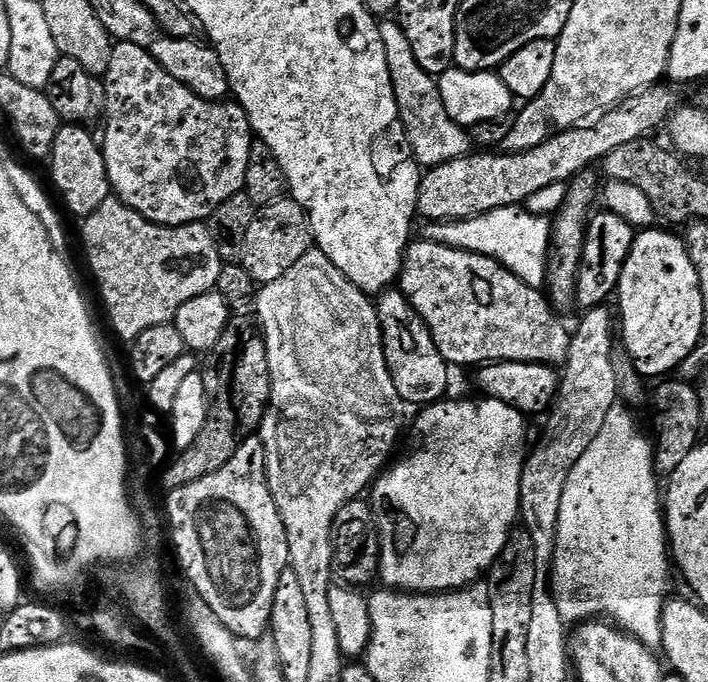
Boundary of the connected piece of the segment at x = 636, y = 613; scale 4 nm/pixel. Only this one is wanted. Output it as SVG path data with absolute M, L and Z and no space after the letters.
M615 406L610 410L601 433L569 470L564 507L556 528L554 580L558 585L561 609L570 616L572 612L576 622L597 616L612 619L646 645L659 643L662 639L663 610L670 596L670 537L662 511L662 488L656 485L656 476L653 441L640 433L635 418L626 409Z

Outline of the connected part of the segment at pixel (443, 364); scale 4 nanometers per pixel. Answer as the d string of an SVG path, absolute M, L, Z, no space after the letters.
M388 290L379 297L376 304L376 312L380 315L380 329L384 335L384 353L386 362L392 371L394 386L398 386L398 394L409 405L424 404L423 406L432 406L445 399L448 392L448 371L450 365L444 360L438 350L438 346L426 322L415 310L415 306L400 290Z

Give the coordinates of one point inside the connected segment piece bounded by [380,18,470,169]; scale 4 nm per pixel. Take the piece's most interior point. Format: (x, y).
(435, 139)

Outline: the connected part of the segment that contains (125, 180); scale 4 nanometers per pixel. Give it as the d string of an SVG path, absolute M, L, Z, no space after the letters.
M124 44L122 50L124 53L113 55L113 69L120 68L120 84L109 83L107 85L107 109L106 121L108 120L108 129L102 136L102 147L104 150L104 161L108 171L108 180L112 184L112 191L115 199L120 200L126 206L133 208L138 214L142 214L150 222L155 224L167 224L169 228L177 228L183 224L194 224L207 221L232 196L239 196L245 191L248 182L248 167L252 157L254 147L254 133L252 124L248 121L244 109L235 102L217 102L215 100L204 100L194 90L188 88L187 84L178 82L173 76L169 76L163 70L156 70L153 76L148 76L148 67L153 67L154 61L151 56L145 54L141 48L133 44Z

